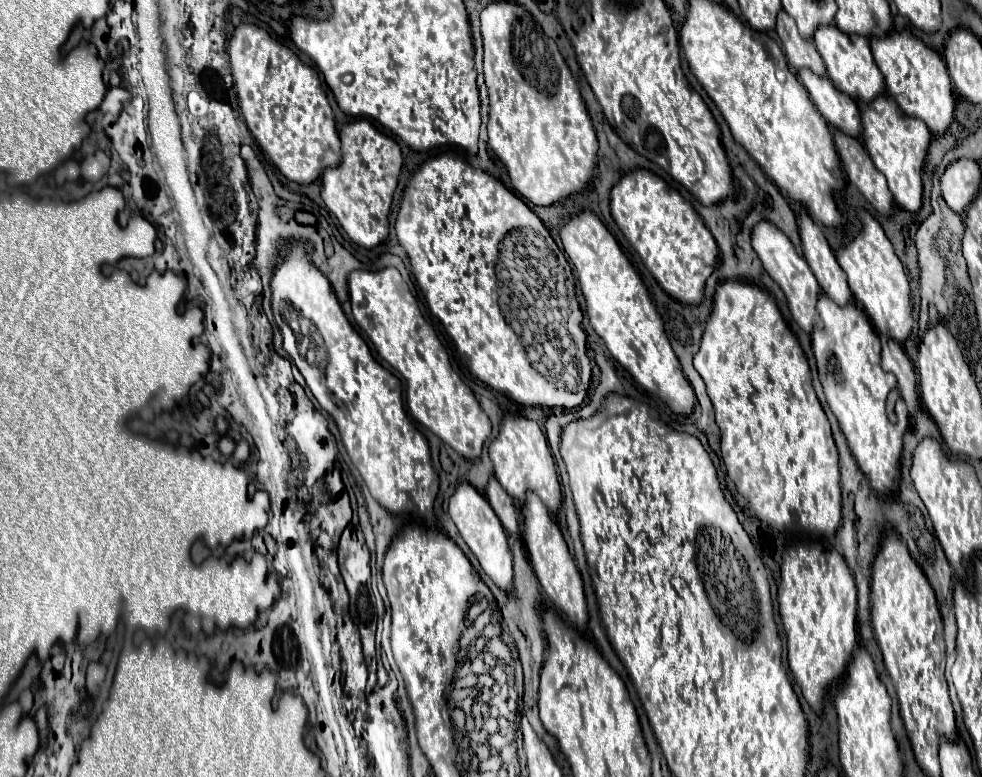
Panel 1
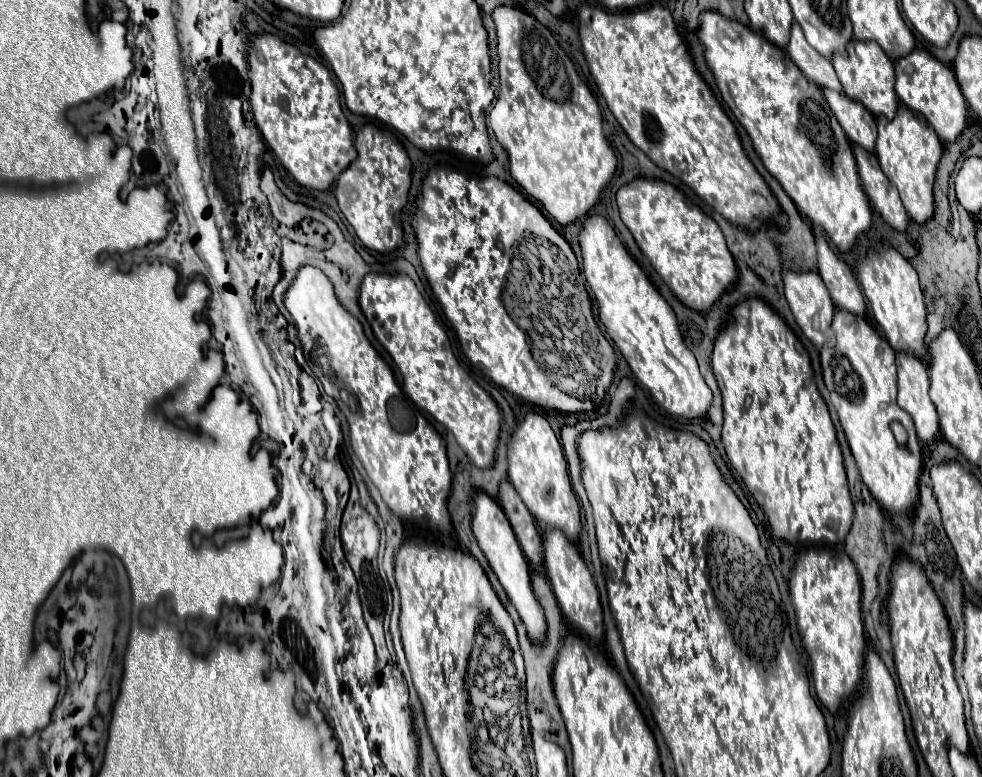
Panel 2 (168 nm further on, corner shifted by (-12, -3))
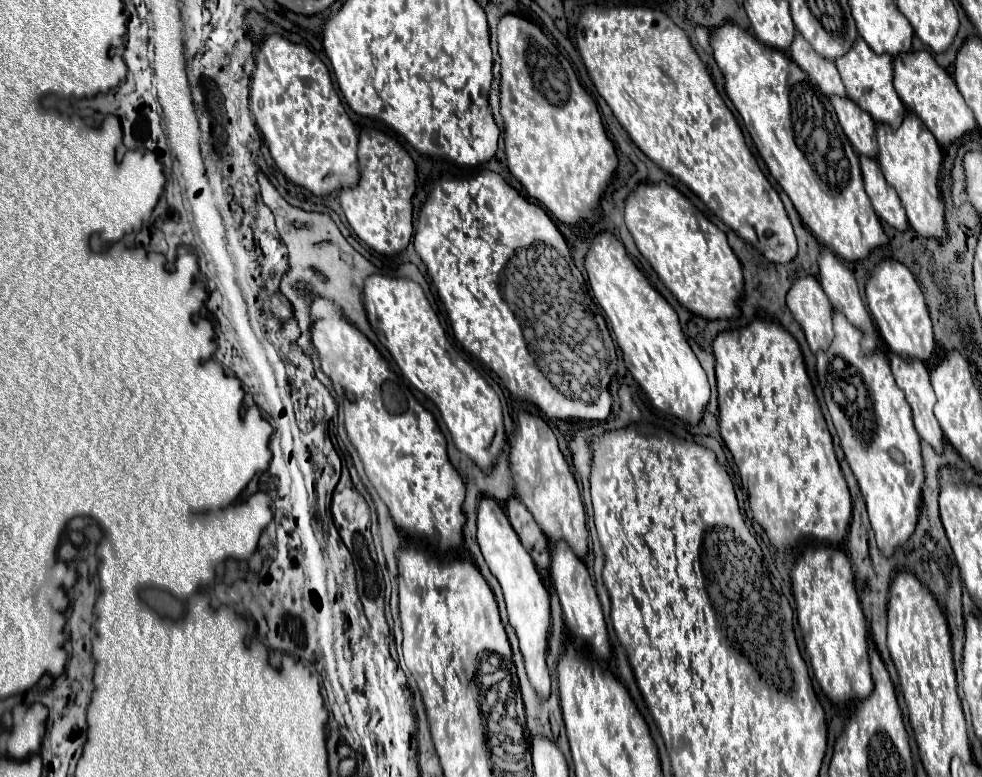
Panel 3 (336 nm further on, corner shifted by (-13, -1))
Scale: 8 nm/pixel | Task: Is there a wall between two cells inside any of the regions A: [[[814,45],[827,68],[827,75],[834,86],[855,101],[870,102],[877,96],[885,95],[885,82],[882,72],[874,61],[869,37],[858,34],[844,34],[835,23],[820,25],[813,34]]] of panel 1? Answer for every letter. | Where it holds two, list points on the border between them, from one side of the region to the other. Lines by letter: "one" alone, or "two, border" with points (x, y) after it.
A: one

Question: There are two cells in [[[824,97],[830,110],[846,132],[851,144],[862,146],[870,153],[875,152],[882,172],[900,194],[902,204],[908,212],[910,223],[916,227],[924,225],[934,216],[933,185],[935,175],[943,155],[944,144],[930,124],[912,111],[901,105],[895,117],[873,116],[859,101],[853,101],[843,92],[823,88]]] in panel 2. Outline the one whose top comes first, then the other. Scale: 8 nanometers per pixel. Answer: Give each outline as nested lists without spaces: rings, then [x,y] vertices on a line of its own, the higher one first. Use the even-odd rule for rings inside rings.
[[[823,88],[830,110],[846,132],[851,144],[862,146],[870,153],[875,152],[877,122],[875,116],[859,101],[853,101],[843,92]]]
[[[901,105],[895,117],[889,119],[877,116],[877,138],[875,142],[875,156],[877,157],[882,172],[890,180],[900,194],[902,204],[908,212],[910,223],[916,227],[924,225],[934,216],[933,185],[935,175],[943,155],[944,144],[940,142],[938,134],[930,124],[912,111]]]

